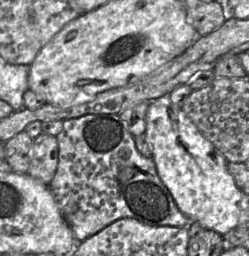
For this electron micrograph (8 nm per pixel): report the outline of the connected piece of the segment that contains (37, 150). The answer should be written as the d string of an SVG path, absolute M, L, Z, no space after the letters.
M41 134L33 140L27 175L49 186L58 166L57 137Z

